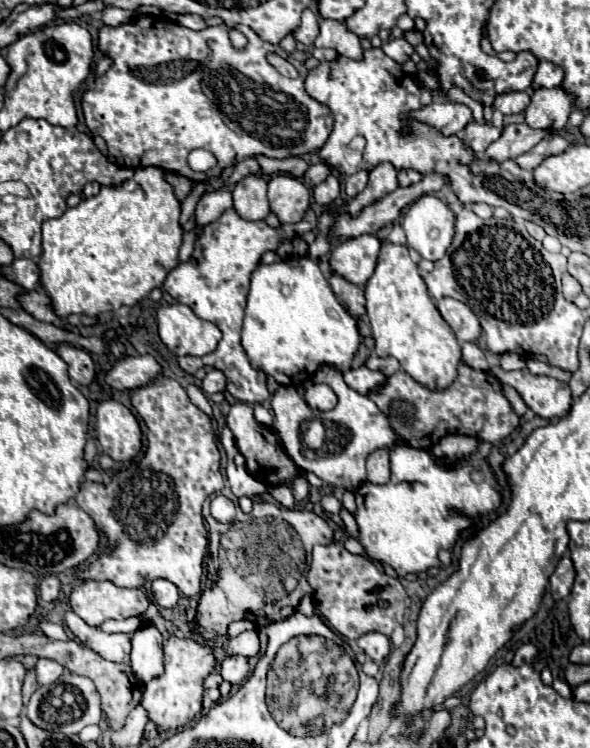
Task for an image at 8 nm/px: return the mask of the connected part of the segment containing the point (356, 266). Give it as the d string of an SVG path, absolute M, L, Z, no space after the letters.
M360 235L354 239L346 239L338 247L334 247L330 265L344 279L358 283L358 287L364 287L374 273L378 251L380 239L376 235Z

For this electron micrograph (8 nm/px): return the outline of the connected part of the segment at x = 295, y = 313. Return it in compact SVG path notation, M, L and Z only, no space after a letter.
M288 257L272 265L260 263L252 273L242 345L254 369L274 377L280 385L298 387L322 365L350 369L360 345L358 319L338 303L330 283L310 257Z

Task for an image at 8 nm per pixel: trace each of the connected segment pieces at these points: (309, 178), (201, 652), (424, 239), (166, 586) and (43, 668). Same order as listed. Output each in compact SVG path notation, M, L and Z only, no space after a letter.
M316 163L316 165L310 165L310 169L306 171L304 175L304 183L312 183L312 185L318 185L322 181L328 179L332 167L326 165L326 163Z
M170 637L164 645L164 673L154 677L150 683L146 683L142 707L146 707L150 721L154 721L160 731L176 729L184 723L188 723L200 709L202 709L202 691L204 691L204 679L212 673L216 665L214 653L208 645L200 645L194 639L180 639Z
M422 195L400 219L408 247L416 249L424 259L438 261L446 253L454 235L454 213L434 195Z
M156 579L152 583L152 595L154 595L154 601L166 609L172 609L180 599L178 587L166 579Z
M38 659L36 673L38 673L40 685L50 685L60 679L60 675L64 673L64 667L54 659Z

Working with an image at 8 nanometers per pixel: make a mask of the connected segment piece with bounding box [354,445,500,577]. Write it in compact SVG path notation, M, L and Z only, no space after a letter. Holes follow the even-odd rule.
M398 445L390 451L392 479L386 485L362 483L356 497L354 519L358 523L358 541L366 555L376 563L390 565L398 577L420 573L438 565L438 551L450 549L460 531L474 525L476 517L490 513L500 505L500 493L490 471L490 479L474 483L470 465L450 469L428 451ZM400 473L412 473L412 481L398 479Z

